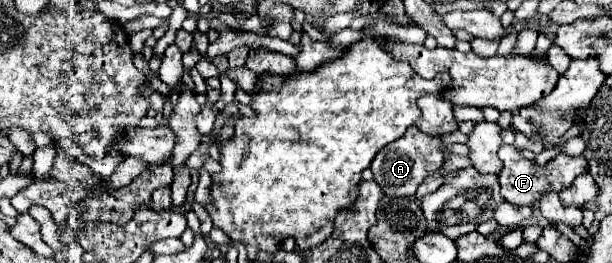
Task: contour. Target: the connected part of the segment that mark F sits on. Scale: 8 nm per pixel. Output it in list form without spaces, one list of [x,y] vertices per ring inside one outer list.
[[[503,146],[499,150],[499,158],[503,160],[503,170],[499,172],[499,184],[501,184],[501,192],[503,198],[515,206],[531,206],[535,204],[543,194],[547,192],[561,192],[565,188],[569,188],[573,184],[573,180],[581,174],[585,174],[589,170],[587,158],[581,156],[567,156],[567,154],[559,154],[557,158],[549,160],[545,166],[539,166],[535,162],[525,160],[515,146]]]

